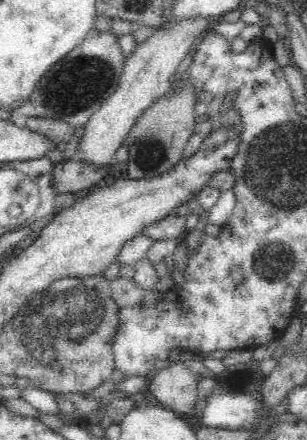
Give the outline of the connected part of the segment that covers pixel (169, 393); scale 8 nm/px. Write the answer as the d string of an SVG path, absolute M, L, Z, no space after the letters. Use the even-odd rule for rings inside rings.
M183 361L167 362L163 367L151 378L148 396L157 399L157 403L163 407L192 418L198 395L196 376Z

